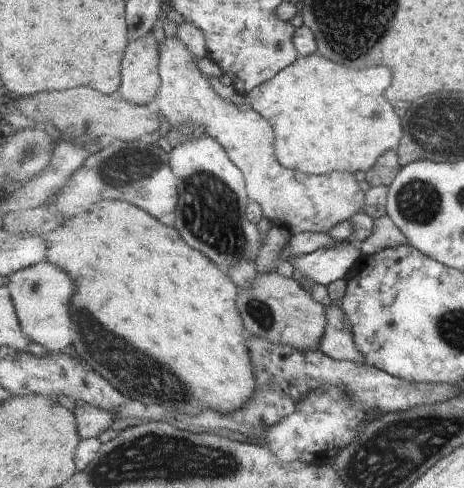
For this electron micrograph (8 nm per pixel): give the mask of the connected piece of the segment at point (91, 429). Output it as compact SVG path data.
M75 401L74 415L77 419L78 433L83 440L95 438L106 429L118 426L108 411L102 411L84 401Z

